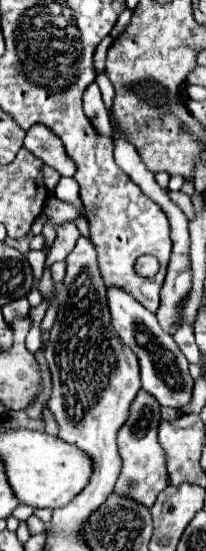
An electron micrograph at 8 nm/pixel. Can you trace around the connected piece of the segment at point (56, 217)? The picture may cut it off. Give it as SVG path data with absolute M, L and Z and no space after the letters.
M49 197L49 199L47 199L43 213L47 215L47 223L43 225L43 231L41 231L41 233L45 235L45 239L47 239L49 245L53 243L55 231L57 231L59 225L69 223L69 221L73 221L73 219L79 217L79 211L77 211L75 207L69 207L67 203L57 201L55 197Z

